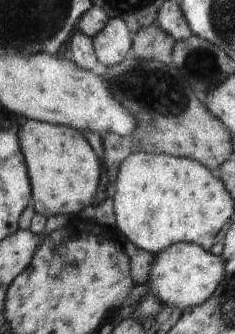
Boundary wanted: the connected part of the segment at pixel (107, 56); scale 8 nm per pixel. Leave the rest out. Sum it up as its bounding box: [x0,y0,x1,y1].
[92,18,133,67]

